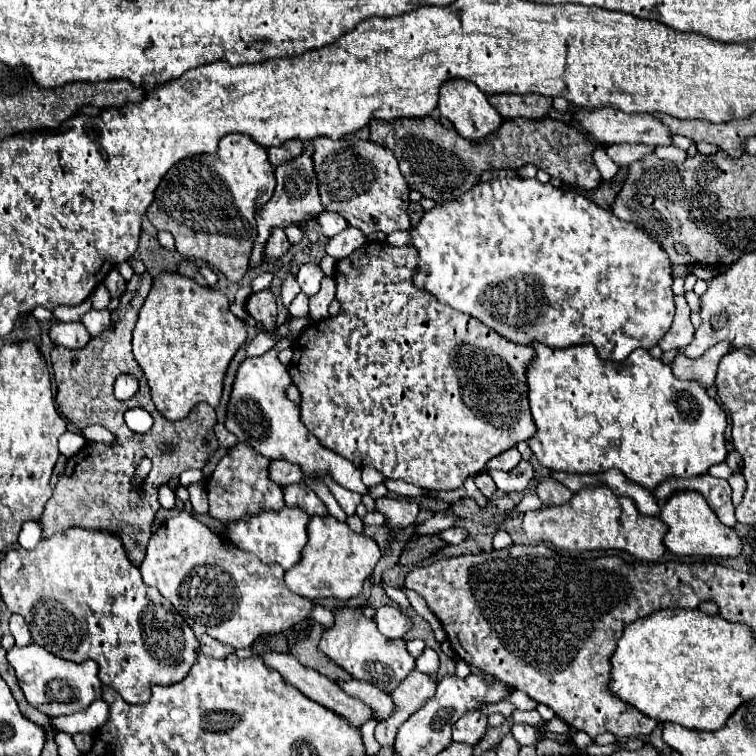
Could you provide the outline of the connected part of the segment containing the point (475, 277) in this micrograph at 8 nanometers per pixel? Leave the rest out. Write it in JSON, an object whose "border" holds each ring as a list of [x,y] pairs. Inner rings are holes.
{"border":[[[496,176],[488,182],[480,182],[468,192],[464,192],[460,198],[438,202],[432,210],[424,212],[418,226],[412,228],[412,244],[418,250],[418,272],[414,274],[414,284],[418,288],[424,288],[426,292],[434,294],[440,302],[448,304],[450,308],[464,312],[468,316],[478,318],[482,324],[498,332],[510,342],[516,344],[532,344],[542,342],[546,346],[554,348],[566,348],[574,344],[594,344],[596,352],[602,360],[622,362],[628,358],[628,354],[634,348],[646,348],[658,344],[658,340],[668,332],[674,318],[674,300],[672,300],[672,274],[670,274],[670,260],[668,254],[660,248],[656,240],[646,236],[636,224],[624,222],[616,218],[612,212],[602,210],[594,202],[590,202],[586,196],[570,190],[570,188],[554,188],[552,184],[540,184],[536,178],[510,178],[510,176]]]}

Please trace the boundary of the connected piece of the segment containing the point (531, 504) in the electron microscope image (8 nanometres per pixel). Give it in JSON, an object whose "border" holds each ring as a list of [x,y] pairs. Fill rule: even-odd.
{"border":[[[526,494],[522,498],[522,502],[516,506],[516,512],[530,512],[530,510],[536,510],[536,508],[542,508],[542,502],[536,494]]]}

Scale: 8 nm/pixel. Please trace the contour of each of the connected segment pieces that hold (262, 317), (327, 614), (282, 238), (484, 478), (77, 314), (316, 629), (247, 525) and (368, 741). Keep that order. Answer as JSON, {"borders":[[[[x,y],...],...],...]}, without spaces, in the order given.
{"borders":[[[[270,290],[252,294],[246,302],[246,310],[258,324],[262,324],[262,328],[268,334],[276,332],[276,326],[278,326],[276,324],[276,300]]],[[[316,606],[314,610],[312,610],[312,614],[310,614],[310,618],[314,618],[316,622],[320,622],[322,626],[332,626],[332,622],[334,622],[334,616],[332,616],[332,610],[326,610],[326,608],[320,608],[320,606]]],[[[272,230],[272,238],[268,238],[266,246],[264,246],[264,254],[268,258],[280,258],[290,250],[290,242],[284,234],[284,230]]],[[[486,470],[480,472],[480,474],[474,478],[474,482],[476,482],[478,490],[480,490],[486,498],[490,498],[490,496],[496,492],[496,484],[492,482],[492,476],[490,476]]],[[[84,300],[84,302],[78,304],[78,306],[60,306],[60,308],[56,308],[56,310],[54,310],[54,316],[56,316],[56,320],[60,320],[60,322],[72,322],[72,320],[80,320],[90,308],[92,308],[90,300]]],[[[302,620],[296,626],[292,626],[286,632],[290,654],[306,668],[312,668],[320,674],[324,674],[332,682],[348,682],[352,676],[348,676],[340,666],[332,664],[326,656],[318,652],[318,640],[322,636],[322,626],[312,620]]],[[[284,506],[278,512],[276,510],[262,510],[262,512],[232,520],[232,522],[222,522],[222,526],[224,526],[222,534],[236,548],[250,552],[250,554],[256,554],[260,558],[260,562],[278,564],[284,570],[290,570],[292,566],[296,566],[300,562],[304,546],[308,542],[308,534],[306,534],[308,520],[310,520],[310,516],[304,514],[304,510],[300,510],[298,506],[294,506],[294,508]]],[[[370,718],[364,726],[362,726],[362,738],[364,738],[364,744],[366,744],[366,750],[372,752],[372,748],[376,748],[376,740],[374,740],[374,728],[376,728],[378,720],[376,718]]]]}

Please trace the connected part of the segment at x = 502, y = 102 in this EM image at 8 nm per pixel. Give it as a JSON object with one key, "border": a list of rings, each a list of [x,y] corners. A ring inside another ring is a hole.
{"border":[[[492,94],[488,102],[502,114],[502,118],[544,118],[552,106],[552,98],[538,96],[538,94]]]}

